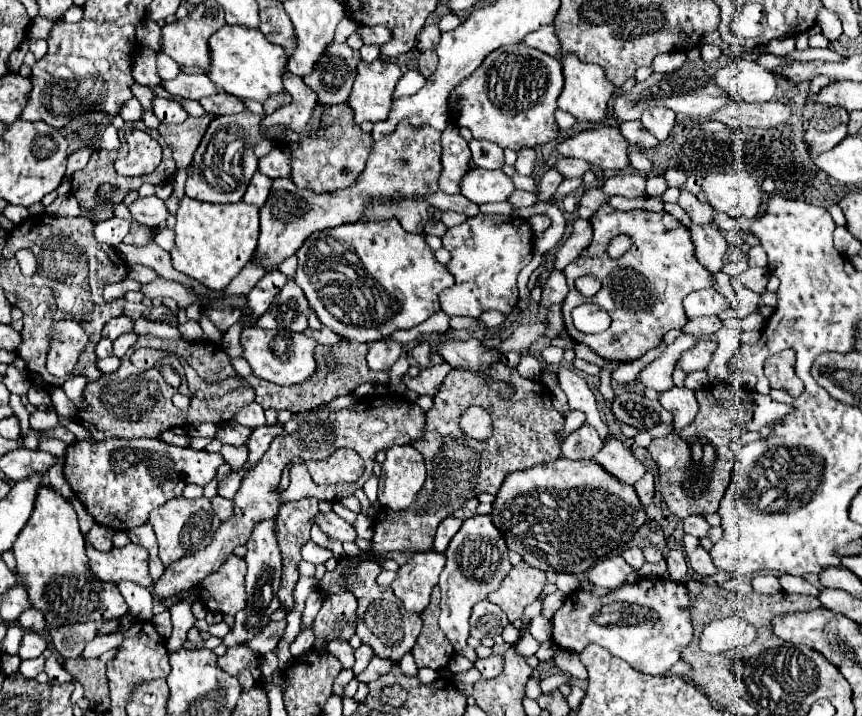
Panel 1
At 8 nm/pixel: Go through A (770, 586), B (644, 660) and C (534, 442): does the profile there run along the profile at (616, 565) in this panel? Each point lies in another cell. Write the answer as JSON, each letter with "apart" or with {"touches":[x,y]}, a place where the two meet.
{"A":"apart","B":{"touches":[618,585]},"C":"apart"}

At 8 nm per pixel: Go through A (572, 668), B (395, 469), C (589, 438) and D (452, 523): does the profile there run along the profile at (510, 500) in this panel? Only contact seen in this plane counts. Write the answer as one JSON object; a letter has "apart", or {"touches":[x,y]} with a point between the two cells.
{"A":"apart","B":"apart","C":{"touches":[576,459]},"D":"apart"}

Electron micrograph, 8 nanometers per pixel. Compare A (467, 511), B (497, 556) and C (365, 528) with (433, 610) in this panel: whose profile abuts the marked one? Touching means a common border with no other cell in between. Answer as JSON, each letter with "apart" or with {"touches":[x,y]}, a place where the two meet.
{"A":"apart","B":{"touches":[439,624]},"C":"apart"}

